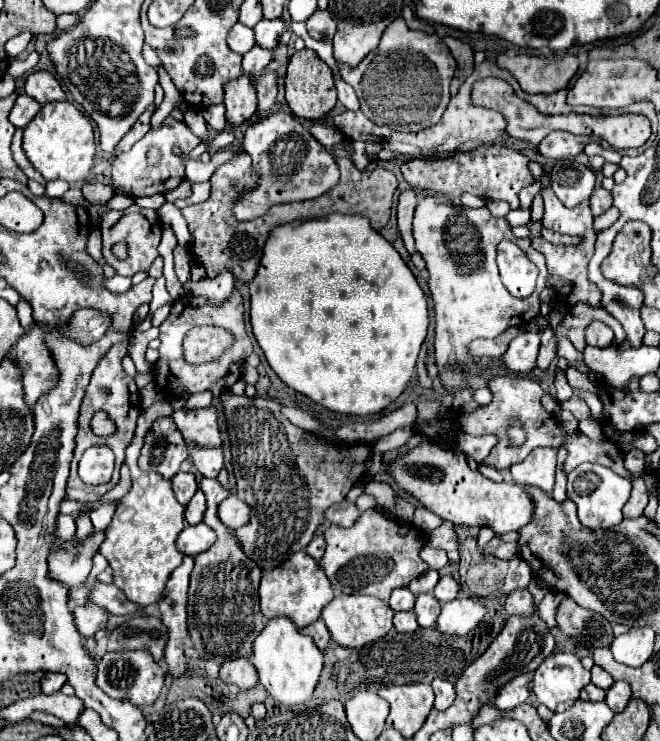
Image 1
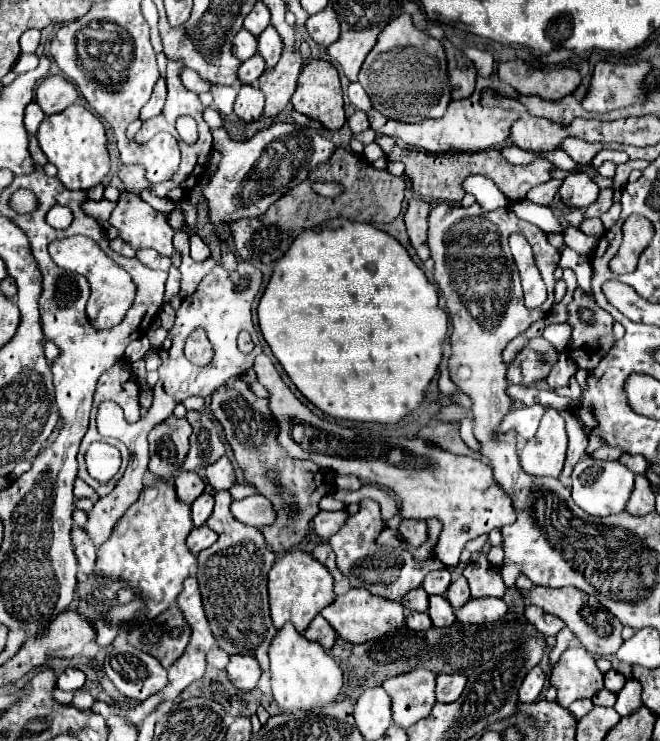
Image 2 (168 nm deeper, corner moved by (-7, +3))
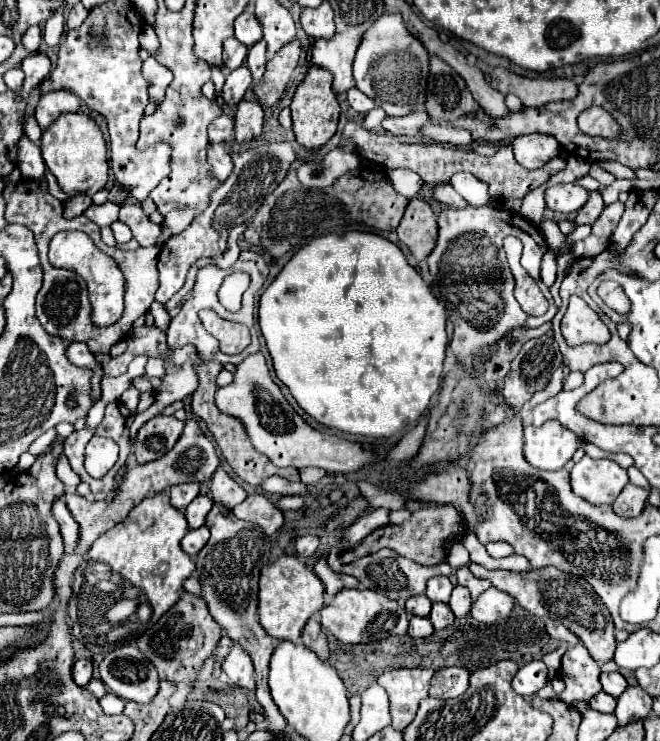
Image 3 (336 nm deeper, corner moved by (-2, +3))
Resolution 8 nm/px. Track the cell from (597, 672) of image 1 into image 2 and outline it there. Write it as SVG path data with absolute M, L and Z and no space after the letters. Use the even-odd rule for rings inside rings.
M609 669L609 671L605 673L605 687L607 687L607 689L611 689L613 693L619 693L623 685L625 685L625 677L623 677L621 673L617 673L615 669Z

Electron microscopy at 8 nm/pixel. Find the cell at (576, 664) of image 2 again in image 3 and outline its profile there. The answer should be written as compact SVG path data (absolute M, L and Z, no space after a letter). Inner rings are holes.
M580 643L574 645L562 657L562 679L566 683L566 689L560 695L560 699L568 705L572 705L574 701L588 703L596 693L602 691L598 677L600 677L600 667L590 657L588 649Z

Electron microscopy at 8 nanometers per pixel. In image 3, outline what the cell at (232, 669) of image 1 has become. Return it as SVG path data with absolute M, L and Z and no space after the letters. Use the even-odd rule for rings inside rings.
M234 645L232 647L230 655L222 663L222 669L228 675L228 679L230 679L232 685L244 687L248 691L254 691L256 689L252 659L250 659L250 655L240 645Z

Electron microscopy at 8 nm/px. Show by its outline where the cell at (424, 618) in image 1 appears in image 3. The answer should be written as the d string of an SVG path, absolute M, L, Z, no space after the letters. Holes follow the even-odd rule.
M434 603L434 605L432 605L430 621L432 621L432 625L434 625L436 631L438 631L438 629L444 629L444 627L448 627L448 625L452 625L454 619L456 619L456 617L454 617L452 609L450 609L446 603Z

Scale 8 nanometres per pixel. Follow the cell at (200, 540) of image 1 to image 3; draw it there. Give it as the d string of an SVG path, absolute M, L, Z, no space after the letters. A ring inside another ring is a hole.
M200 527L200 529L196 529L196 531L188 531L188 533L184 535L184 539L182 539L182 549L184 549L190 557L194 557L194 555L208 543L208 539L210 539L210 531L208 531L206 527Z

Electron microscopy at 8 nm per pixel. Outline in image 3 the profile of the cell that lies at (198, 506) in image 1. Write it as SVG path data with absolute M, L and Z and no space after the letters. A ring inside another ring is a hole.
M198 495L188 507L186 507L186 521L190 525L190 529L198 529L204 525L206 515L212 509L212 499L206 495Z

